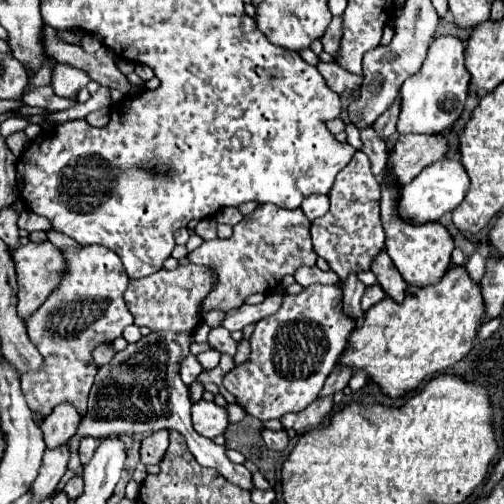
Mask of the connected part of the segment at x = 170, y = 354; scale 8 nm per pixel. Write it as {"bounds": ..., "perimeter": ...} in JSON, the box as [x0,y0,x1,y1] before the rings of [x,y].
{"bounds":[69,331,253,491],"perimeter":[[[153,331],[145,337],[141,337],[137,343],[129,343],[123,351],[117,351],[115,357],[111,359],[111,363],[107,363],[105,367],[99,369],[99,373],[95,375],[95,383],[91,387],[91,395],[89,395],[89,407],[85,417],[79,423],[79,429],[75,433],[75,437],[69,441],[69,449],[78,451],[79,439],[81,437],[119,437],[123,433],[127,435],[151,435],[159,429],[175,429],[179,431],[187,445],[189,451],[195,455],[195,459],[203,465],[203,467],[213,467],[217,469],[225,479],[229,479],[231,483],[239,485],[245,491],[253,491],[253,477],[249,473],[247,467],[233,463],[227,459],[225,455],[225,447],[223,445],[215,445],[211,439],[205,439],[201,435],[197,435],[197,431],[191,425],[191,401],[189,401],[189,389],[187,385],[179,379],[179,367],[181,361],[189,355],[189,345],[191,345],[191,333],[173,333],[173,331]]]}

